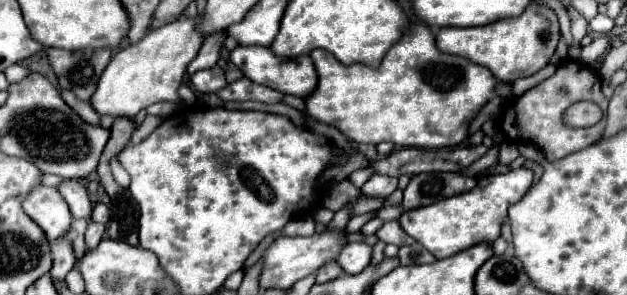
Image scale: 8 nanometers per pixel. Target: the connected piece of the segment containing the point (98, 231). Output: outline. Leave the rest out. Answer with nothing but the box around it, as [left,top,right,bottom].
[84,222,104,250]

